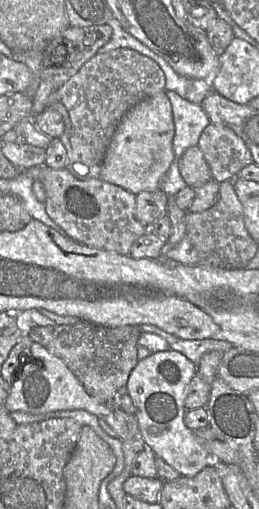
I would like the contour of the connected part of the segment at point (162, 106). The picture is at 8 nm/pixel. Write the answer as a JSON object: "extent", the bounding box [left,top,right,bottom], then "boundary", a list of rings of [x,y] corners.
{"extent":[98,91,175,195],"boundary":[[[166,91],[143,99],[129,109],[121,119],[106,150],[98,178],[104,182],[119,186],[135,195],[138,195],[142,191],[160,189],[162,179],[174,160],[174,135],[175,126],[172,106]]]}

